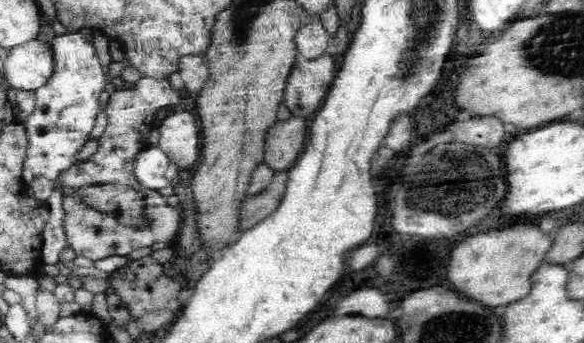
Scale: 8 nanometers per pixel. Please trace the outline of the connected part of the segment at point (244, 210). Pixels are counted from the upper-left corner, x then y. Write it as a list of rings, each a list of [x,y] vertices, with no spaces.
[[[287,170],[276,171],[272,182],[259,195],[250,196],[240,203],[240,227],[243,232],[256,225],[262,218],[272,213],[279,205],[279,199],[287,189]]]

